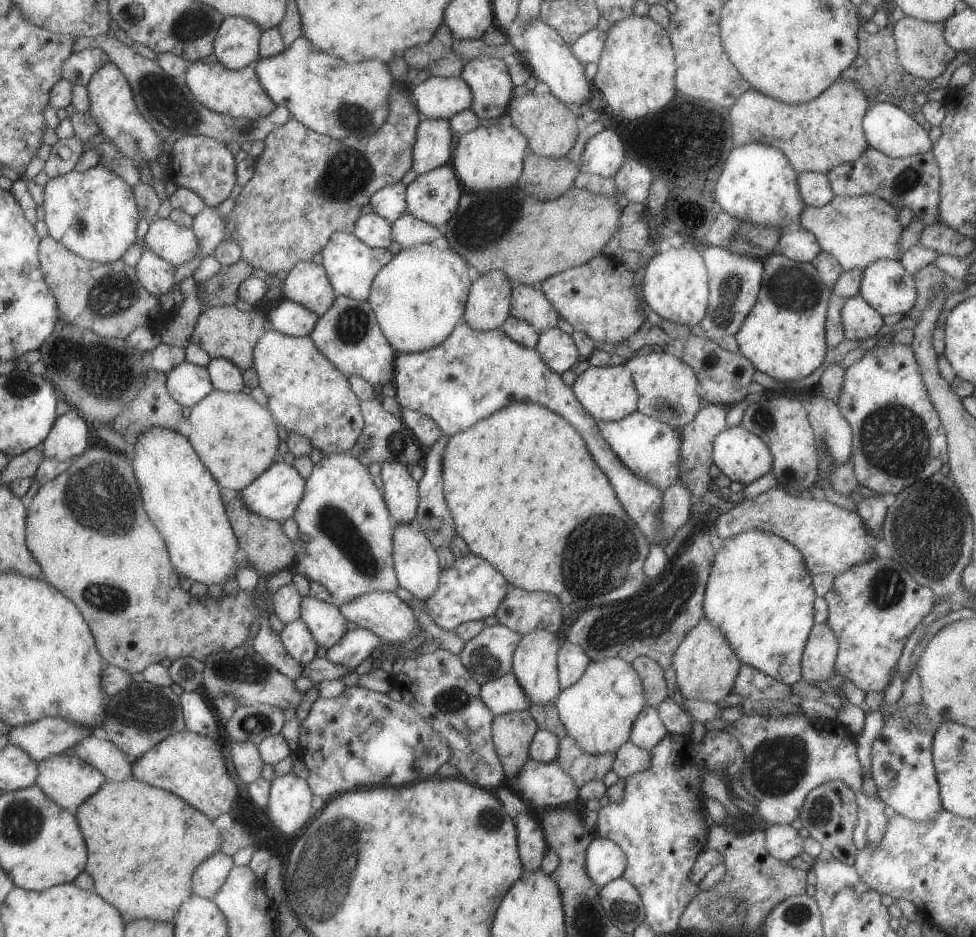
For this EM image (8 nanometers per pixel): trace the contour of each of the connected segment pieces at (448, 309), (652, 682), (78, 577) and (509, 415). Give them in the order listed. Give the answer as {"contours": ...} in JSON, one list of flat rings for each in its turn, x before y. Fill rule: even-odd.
{"contours":[[[432,243,403,248,399,254,383,266,374,277,369,300,377,314,379,327,397,354,419,353,442,344,450,333,460,325,466,308,466,301,472,284,470,266,458,253,448,247,441,250]],[[637,656,631,665,642,679,647,704,657,707,668,697,665,670,650,657]],[[94,444,74,458,62,474,39,488,27,509,25,539,41,566,46,582,78,606,105,664,123,668,134,676,164,658,173,661,180,657,194,657,204,662,212,653,230,652,244,645,266,597,272,598,279,588,293,582,293,569,262,575,265,592,260,595,255,590,247,592,239,588,236,594,223,594,219,600,212,599,210,595,199,598,200,602,188,610,194,598,180,585,179,574,171,563,166,543,142,506,141,488,131,458,108,445]],[[516,403,496,411,494,414,476,422,476,424,473,424,465,431,449,437,442,457,442,474,443,491,455,520,457,534,464,539,472,554,487,560,506,578,508,584,527,591,552,593,560,598,564,607,569,605,580,610,586,610,590,606,602,606,602,604,622,602,628,600,628,598,632,598,636,592,645,589,647,576,642,566,644,566,644,560,648,558,651,542,632,518,628,516,622,503,618,500,609,478,594,460,584,439,563,415,559,415,549,408,536,403],[634,560,638,560,636,586,634,588,622,588,626,584,628,566]]]}

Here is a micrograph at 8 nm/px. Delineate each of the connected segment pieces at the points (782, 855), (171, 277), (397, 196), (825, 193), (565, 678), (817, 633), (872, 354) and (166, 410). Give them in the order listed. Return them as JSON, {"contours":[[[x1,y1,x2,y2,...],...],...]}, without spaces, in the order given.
{"contours":[[[769,825,765,829,767,851,778,860,788,863,804,854,805,839,791,825]],[[146,249,135,269,142,286,155,297,164,298,170,288,177,286,176,267]],[[394,183,386,185,372,195,370,204,373,212,386,218,391,223,398,220,404,213,407,212,407,204,405,199,406,187,404,184]],[[804,171,797,175,797,181,807,207,827,205,835,197,829,176,824,173]],[[566,641,559,648,557,658,561,690,577,683,582,678,590,661,592,661,591,658,582,650,581,646]],[[827,622,816,623,801,658,801,678,813,685,829,681,835,673,839,642]],[[890,342,888,346,874,347,861,359,855,360,846,370,839,401,840,412,853,430,851,460,855,477,862,488,872,489,878,495,902,492,915,482,930,478,949,460,947,436,941,418,930,400,911,345]],[[148,372,144,388,115,418,112,428,123,436,136,437,150,427,178,431,178,423,184,419,182,407,168,390,167,375]]]}

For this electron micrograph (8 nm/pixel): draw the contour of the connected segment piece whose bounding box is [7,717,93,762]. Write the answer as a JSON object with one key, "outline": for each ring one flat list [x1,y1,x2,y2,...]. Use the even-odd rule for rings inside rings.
{"outline":[[44,717,27,725,11,727,7,737,10,744,25,750,30,758,40,762,49,756,64,753,92,734,92,729,75,725,69,720]]}

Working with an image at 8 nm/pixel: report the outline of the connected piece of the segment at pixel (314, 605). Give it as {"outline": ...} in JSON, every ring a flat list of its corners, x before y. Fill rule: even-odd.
{"outline":[[303,597,301,600,301,619,310,629,318,646,327,650,334,646,346,634,348,619,332,602,314,597]]}

